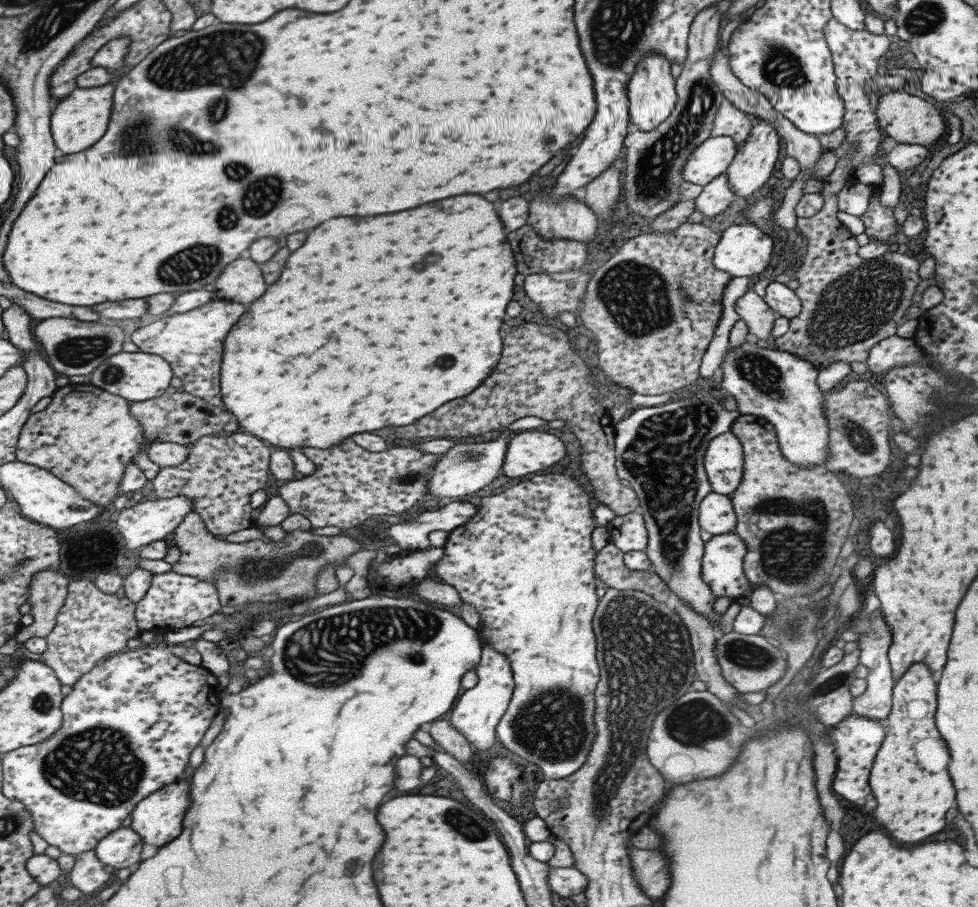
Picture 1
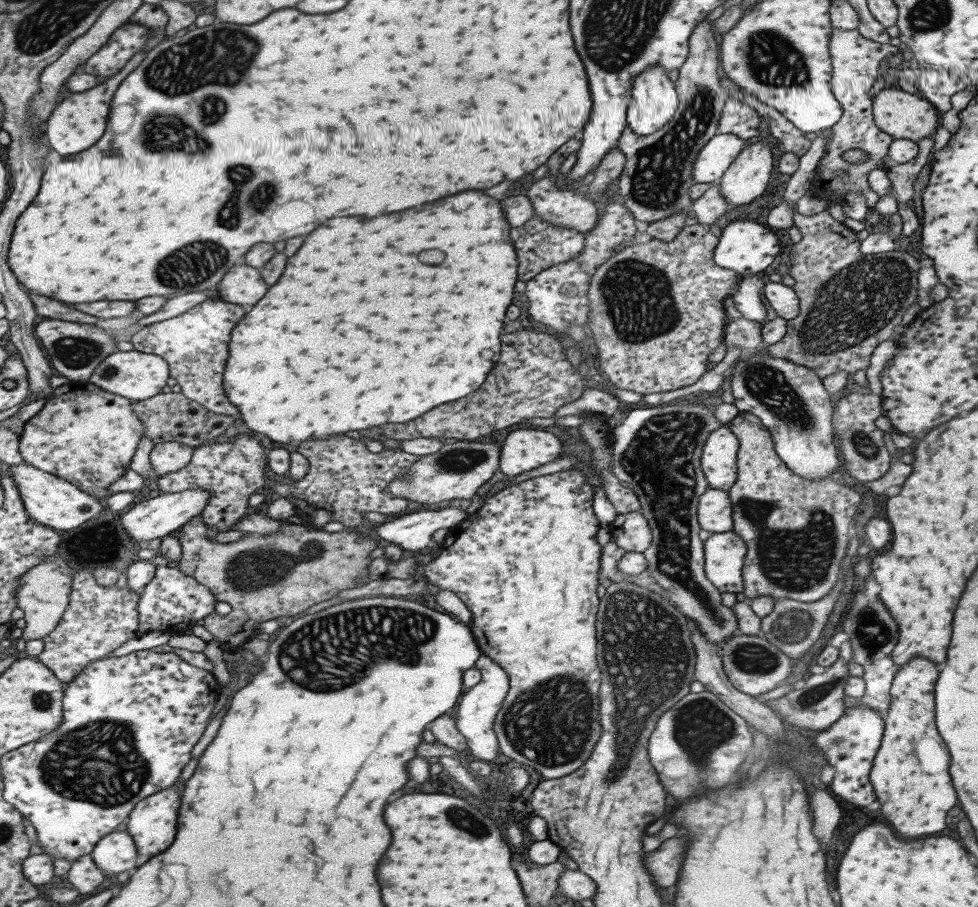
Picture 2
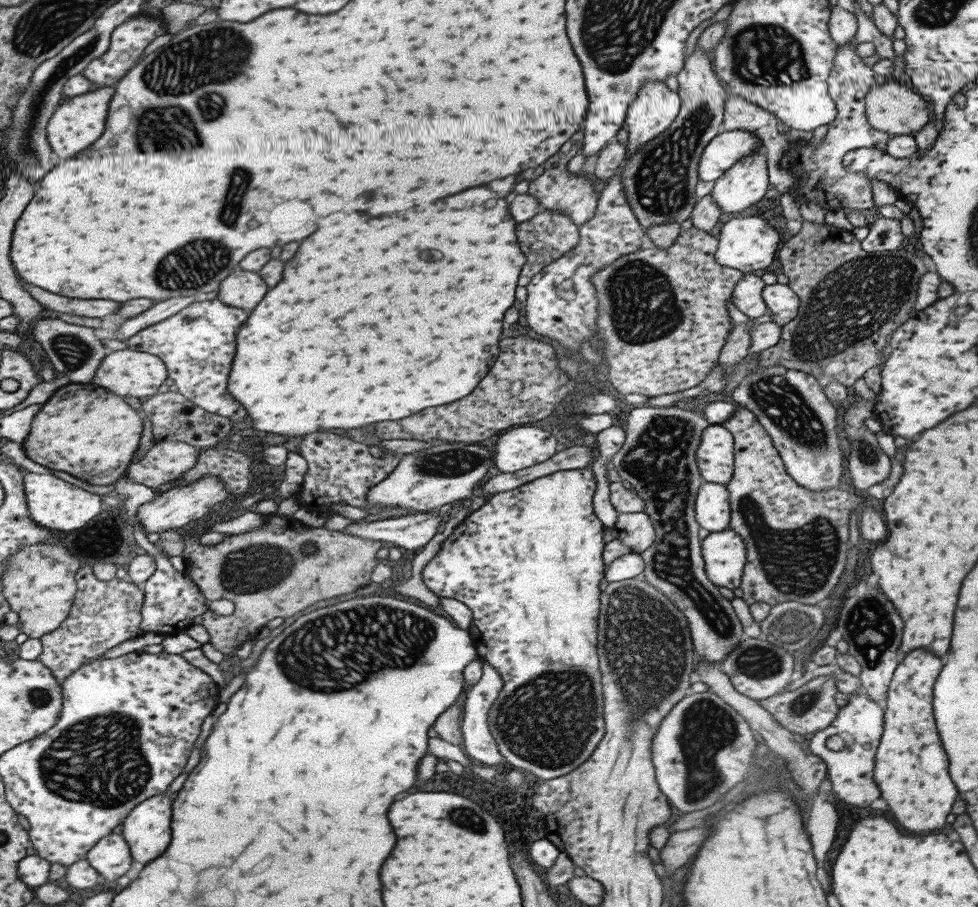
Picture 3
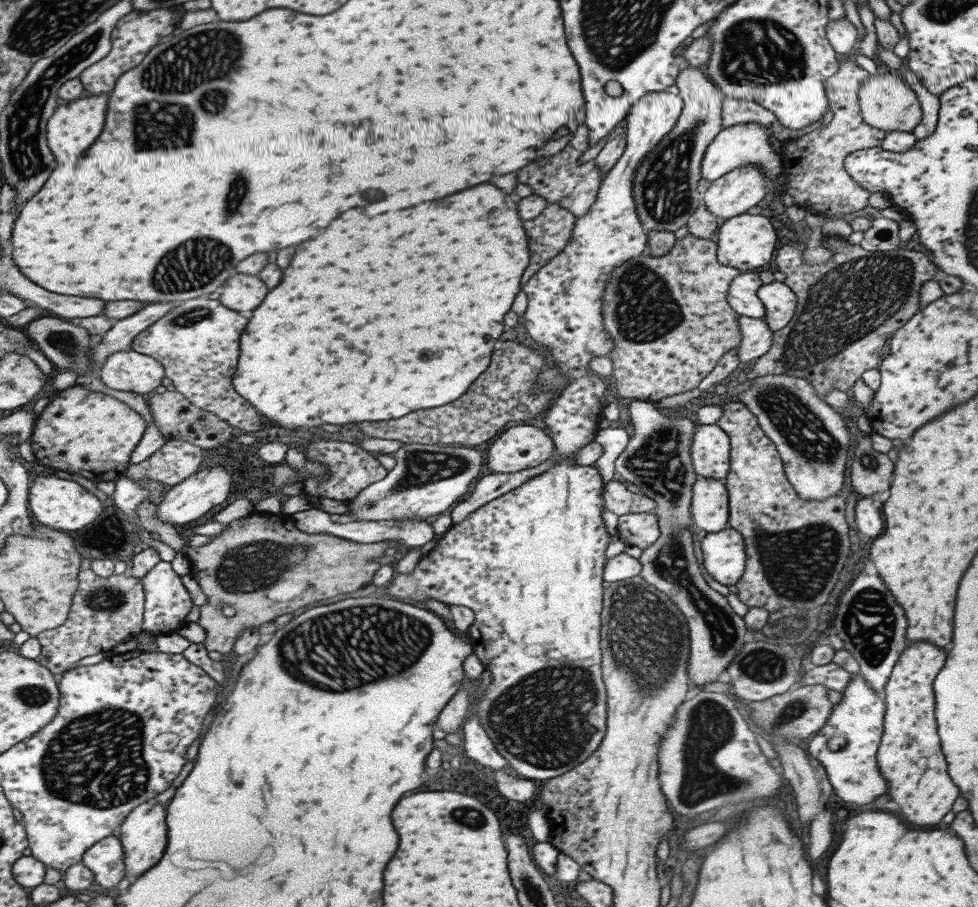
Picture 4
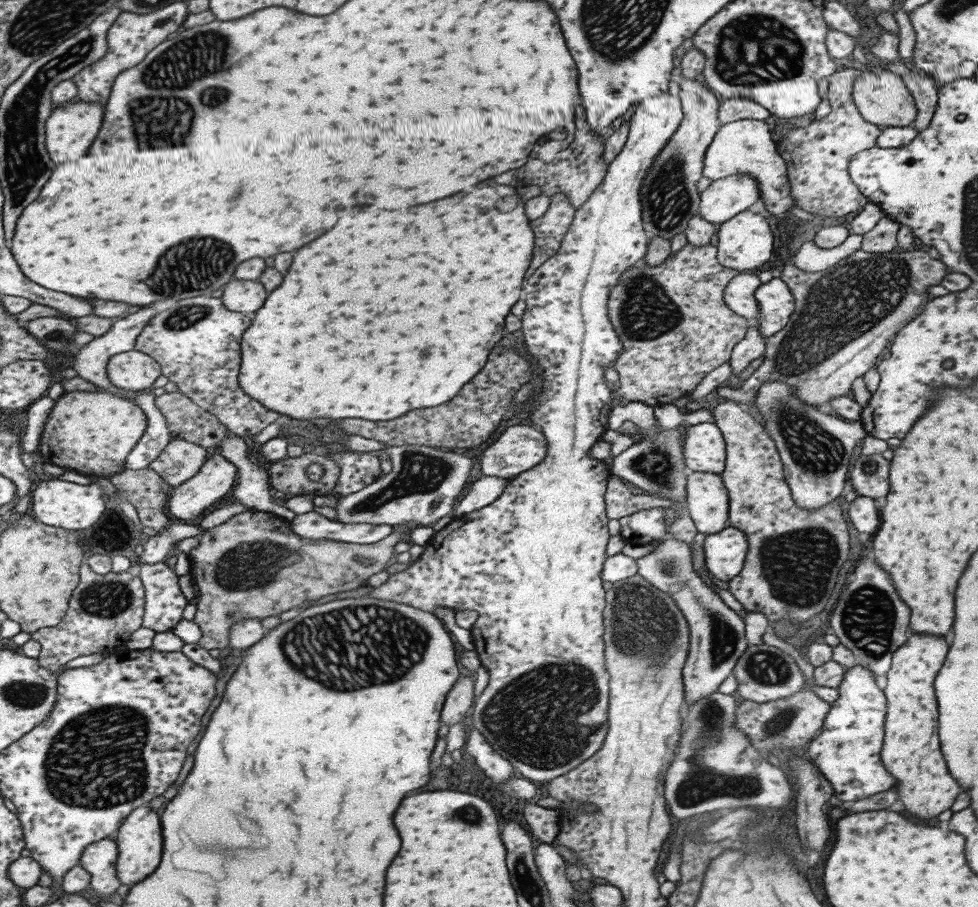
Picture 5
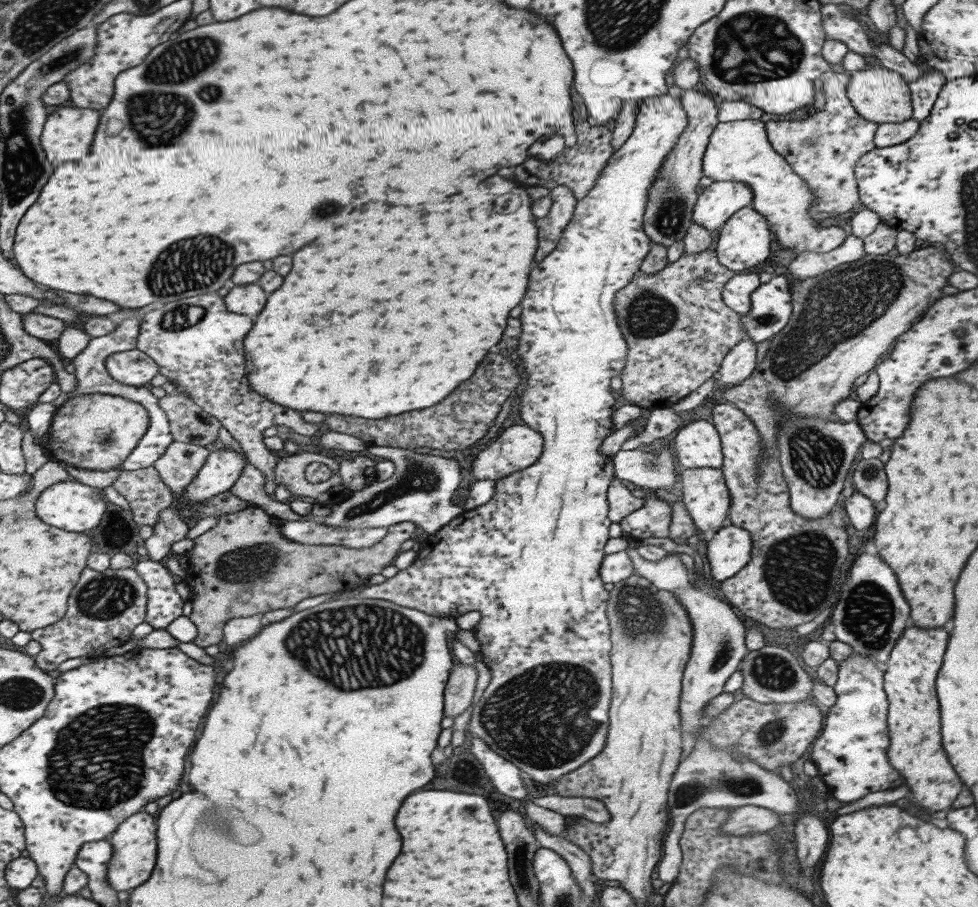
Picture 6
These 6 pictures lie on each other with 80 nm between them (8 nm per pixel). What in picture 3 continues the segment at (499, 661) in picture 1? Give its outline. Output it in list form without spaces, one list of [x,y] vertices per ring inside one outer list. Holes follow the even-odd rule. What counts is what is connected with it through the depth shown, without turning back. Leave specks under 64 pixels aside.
[[[483,660],[482,675],[480,679],[465,692],[466,697],[462,707],[462,718],[460,719],[460,731],[462,734],[461,750],[473,762],[483,762],[487,766],[499,764],[501,762],[501,755],[497,750],[495,741],[491,738],[491,733],[487,727],[487,713],[491,703],[497,698],[497,693],[501,688],[502,682],[498,672],[495,672],[493,666],[489,666]]]

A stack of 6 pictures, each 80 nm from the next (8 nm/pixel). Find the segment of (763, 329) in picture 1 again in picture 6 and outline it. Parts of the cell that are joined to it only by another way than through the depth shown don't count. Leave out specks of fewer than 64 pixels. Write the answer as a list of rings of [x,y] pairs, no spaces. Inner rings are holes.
[[[735,273],[725,281],[721,291],[724,305],[739,315],[750,310],[750,294],[760,285],[757,273]]]

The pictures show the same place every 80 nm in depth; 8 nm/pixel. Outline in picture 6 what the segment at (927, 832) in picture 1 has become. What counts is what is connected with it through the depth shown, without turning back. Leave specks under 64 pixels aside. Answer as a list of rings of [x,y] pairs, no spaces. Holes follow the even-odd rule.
[[[909,625],[897,637],[882,673],[882,689],[886,696],[886,725],[889,764],[903,778],[911,792],[911,804],[929,812],[945,810],[961,790],[961,780],[951,770],[941,748],[939,736],[939,706],[935,692],[935,677],[939,672],[947,644],[943,628],[919,630]]]

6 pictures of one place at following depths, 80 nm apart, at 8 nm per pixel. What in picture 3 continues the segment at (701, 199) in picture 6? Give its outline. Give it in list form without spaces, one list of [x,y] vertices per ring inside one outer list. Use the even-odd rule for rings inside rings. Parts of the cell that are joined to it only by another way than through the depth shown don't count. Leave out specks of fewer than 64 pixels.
[[[762,149],[730,166],[709,192],[721,212],[739,212],[763,198],[767,190],[767,167]]]

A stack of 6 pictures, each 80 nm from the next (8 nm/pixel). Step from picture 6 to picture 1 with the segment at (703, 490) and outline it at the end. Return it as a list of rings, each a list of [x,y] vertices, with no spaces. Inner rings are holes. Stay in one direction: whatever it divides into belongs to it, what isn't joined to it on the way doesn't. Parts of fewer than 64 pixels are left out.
[[[709,491],[699,503],[697,523],[713,536],[734,530],[736,519],[729,496]]]

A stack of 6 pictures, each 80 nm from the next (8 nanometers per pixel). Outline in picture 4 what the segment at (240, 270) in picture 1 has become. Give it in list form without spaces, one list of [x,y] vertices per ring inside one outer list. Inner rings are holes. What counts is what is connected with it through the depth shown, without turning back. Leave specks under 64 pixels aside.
[[[236,272],[235,276],[223,282],[223,292],[219,294],[218,301],[229,310],[241,312],[241,310],[253,310],[255,306],[259,306],[265,294],[267,294],[267,288],[259,278],[241,276]]]

